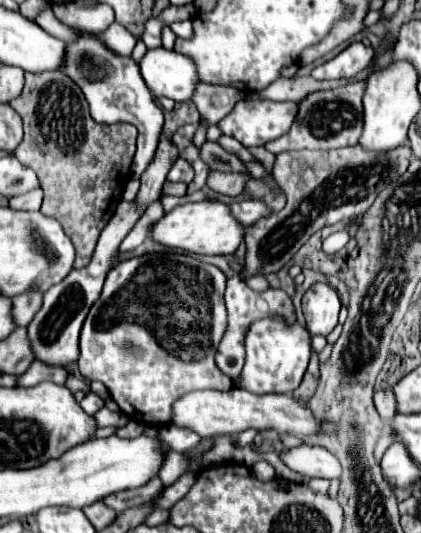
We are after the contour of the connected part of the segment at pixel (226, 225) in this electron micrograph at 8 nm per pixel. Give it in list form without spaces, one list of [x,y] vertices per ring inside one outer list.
[[[186,202],[178,204],[156,220],[150,228],[150,238],[168,248],[180,248],[192,254],[222,254],[230,256],[244,240],[244,226],[234,220],[228,206],[222,202]]]

